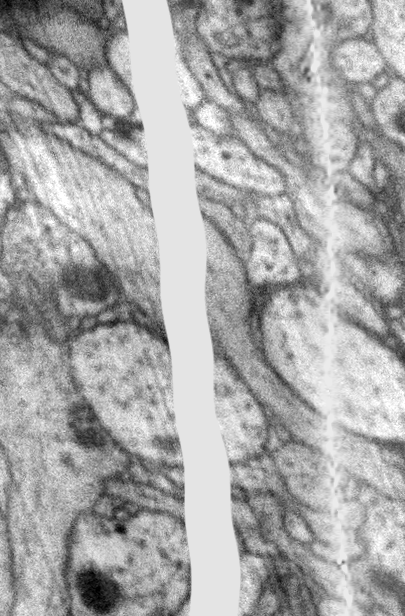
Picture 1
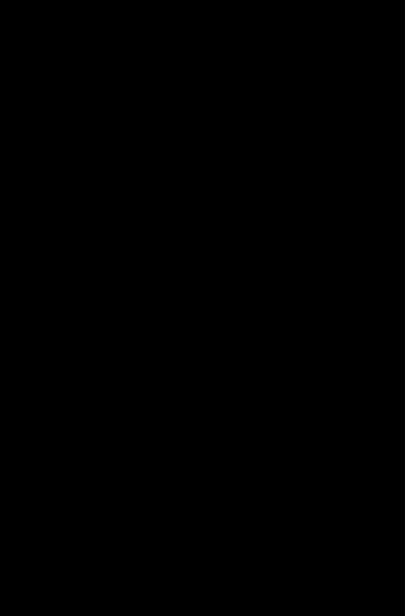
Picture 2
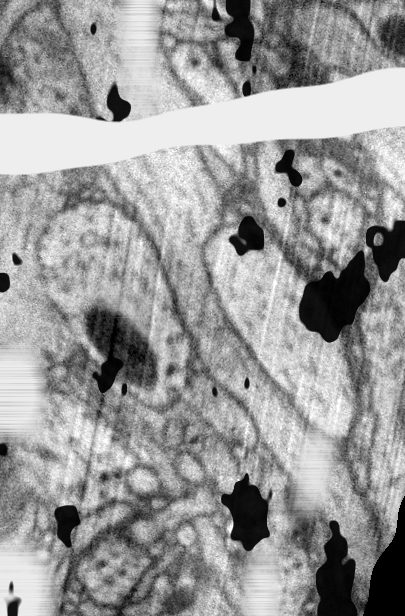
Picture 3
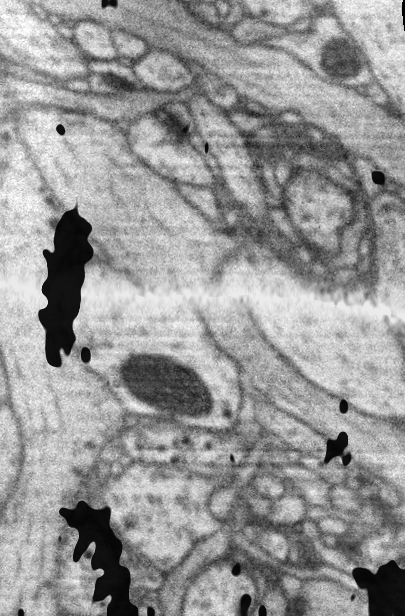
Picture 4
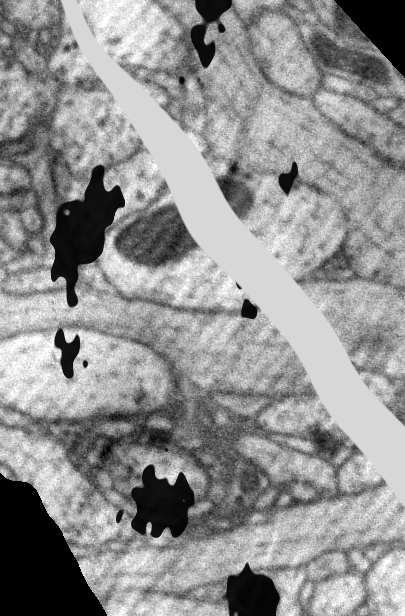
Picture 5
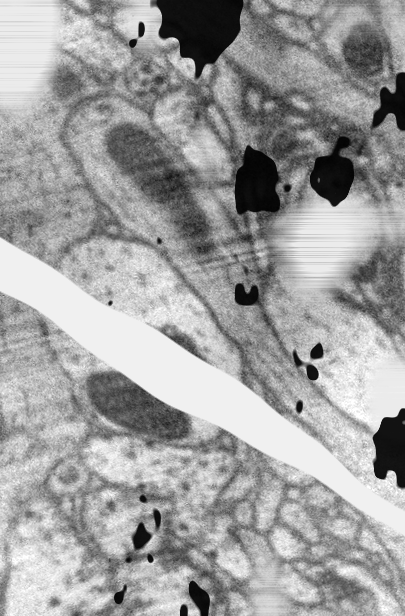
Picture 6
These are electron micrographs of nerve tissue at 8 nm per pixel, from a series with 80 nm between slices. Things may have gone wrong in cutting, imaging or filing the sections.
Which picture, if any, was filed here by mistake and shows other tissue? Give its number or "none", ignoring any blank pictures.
none

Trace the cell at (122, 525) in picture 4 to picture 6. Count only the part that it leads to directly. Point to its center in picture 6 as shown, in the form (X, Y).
(128, 525)

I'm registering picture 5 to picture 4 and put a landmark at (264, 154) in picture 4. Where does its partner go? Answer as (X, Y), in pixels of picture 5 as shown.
(242, 476)

